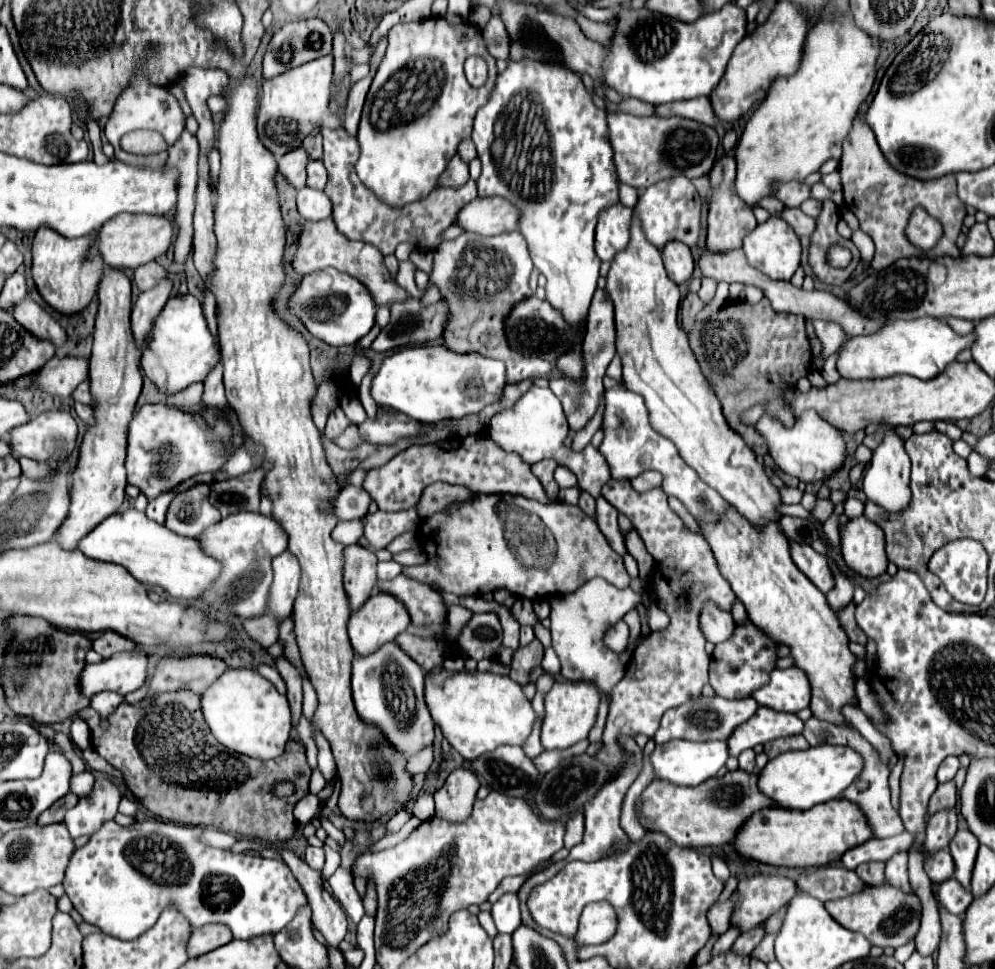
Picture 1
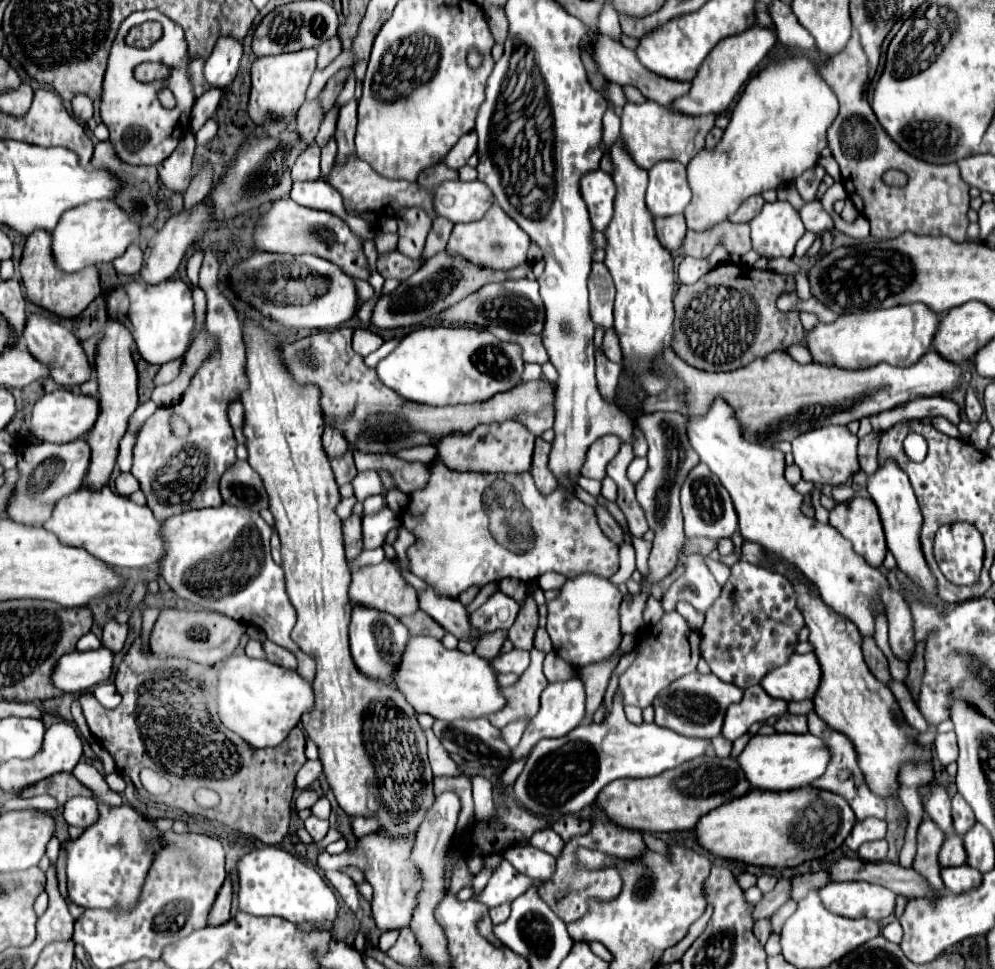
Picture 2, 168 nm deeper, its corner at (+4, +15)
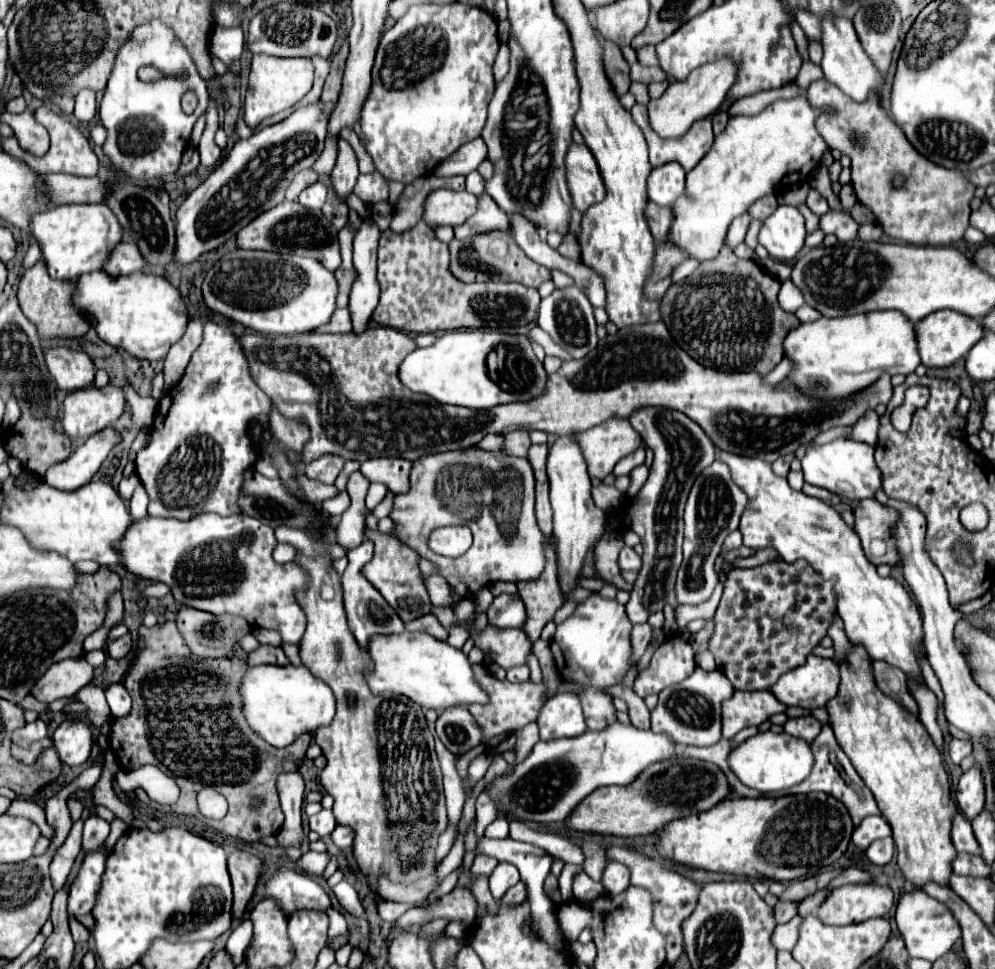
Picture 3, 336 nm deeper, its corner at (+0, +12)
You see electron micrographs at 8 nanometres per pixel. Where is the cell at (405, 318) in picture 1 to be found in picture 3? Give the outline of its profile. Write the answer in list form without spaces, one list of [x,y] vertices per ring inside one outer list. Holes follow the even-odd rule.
[[[489,231],[483,235],[471,235],[471,239],[453,239],[451,249],[451,273],[465,281],[515,281],[525,287],[539,289],[541,283],[551,279],[551,271],[535,261],[531,261],[525,251],[511,239],[507,231]]]

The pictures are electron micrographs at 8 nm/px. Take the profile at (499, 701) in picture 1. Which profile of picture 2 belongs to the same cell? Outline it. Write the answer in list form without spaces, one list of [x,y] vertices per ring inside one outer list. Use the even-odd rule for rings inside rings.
[[[417,636],[409,640],[395,676],[395,684],[417,712],[425,712],[435,720],[477,720],[481,716],[487,718],[507,706],[497,672],[489,660],[475,652],[463,654],[459,650],[447,650],[431,636]]]

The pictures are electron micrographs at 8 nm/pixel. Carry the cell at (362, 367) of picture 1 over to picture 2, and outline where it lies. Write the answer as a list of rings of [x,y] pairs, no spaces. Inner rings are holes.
[[[355,330],[353,332],[353,350],[361,356],[377,350],[383,344],[383,338],[371,330]]]

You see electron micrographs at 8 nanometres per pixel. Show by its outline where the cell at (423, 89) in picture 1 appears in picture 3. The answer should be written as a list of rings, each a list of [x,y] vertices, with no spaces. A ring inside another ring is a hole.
[[[459,1],[449,5],[415,5],[383,33],[373,65],[371,95],[361,115],[361,131],[367,137],[365,149],[385,179],[407,185],[433,171],[463,143],[481,135],[487,121],[487,105],[495,91],[491,69],[497,51],[497,21],[485,9]]]

